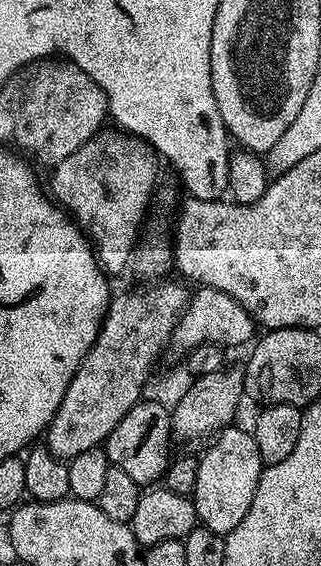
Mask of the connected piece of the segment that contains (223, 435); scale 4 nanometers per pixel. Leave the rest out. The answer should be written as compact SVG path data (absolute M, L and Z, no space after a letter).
M235 428L222 430L213 444L200 454L197 463L199 476L195 479L195 491L191 498L198 522L222 535L235 531L235 527L243 523L243 515L247 515L251 499L255 499L255 487L263 468L252 432L248 428Z

